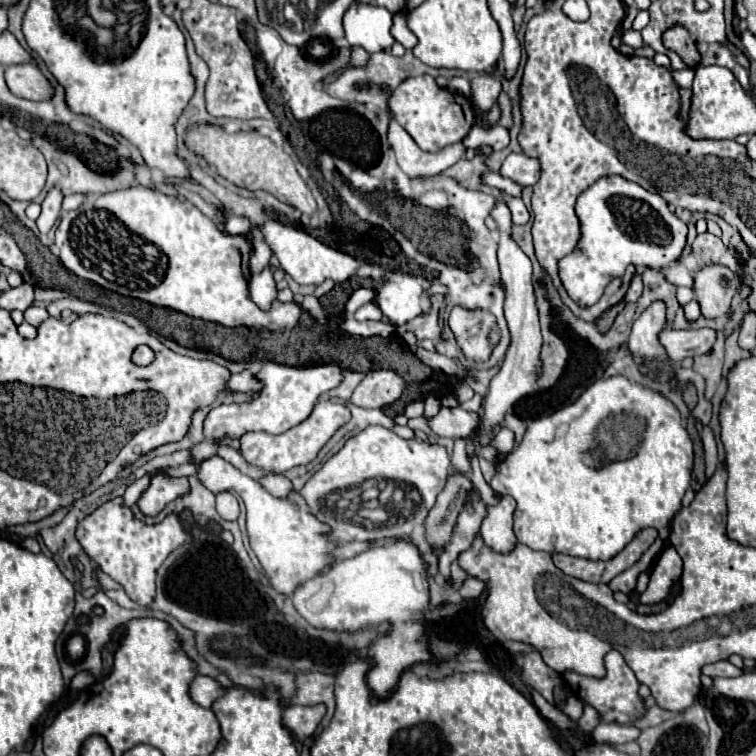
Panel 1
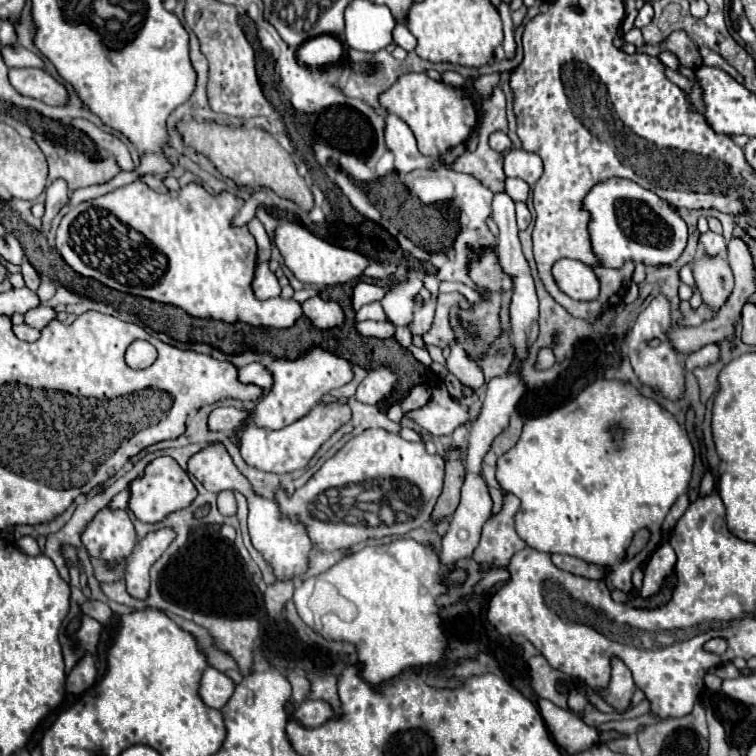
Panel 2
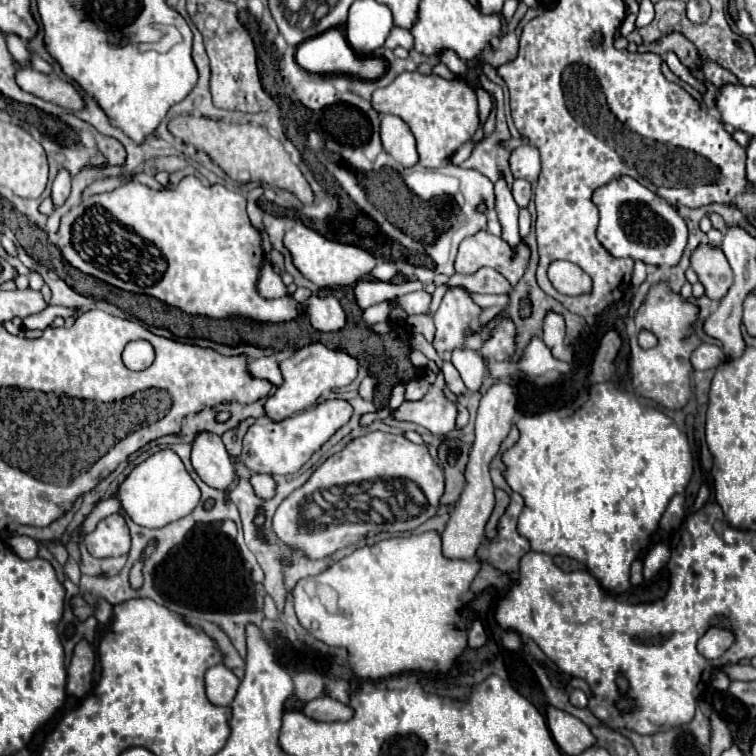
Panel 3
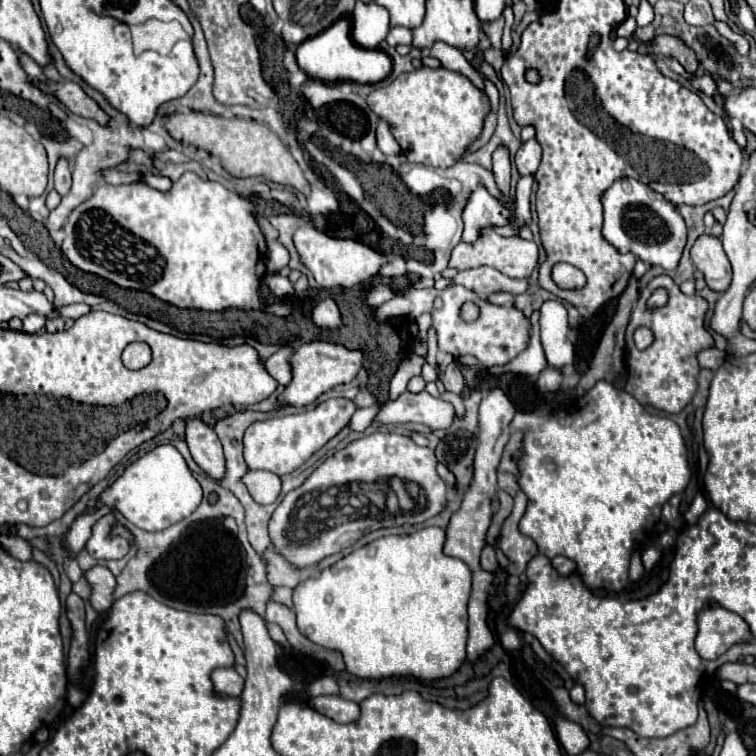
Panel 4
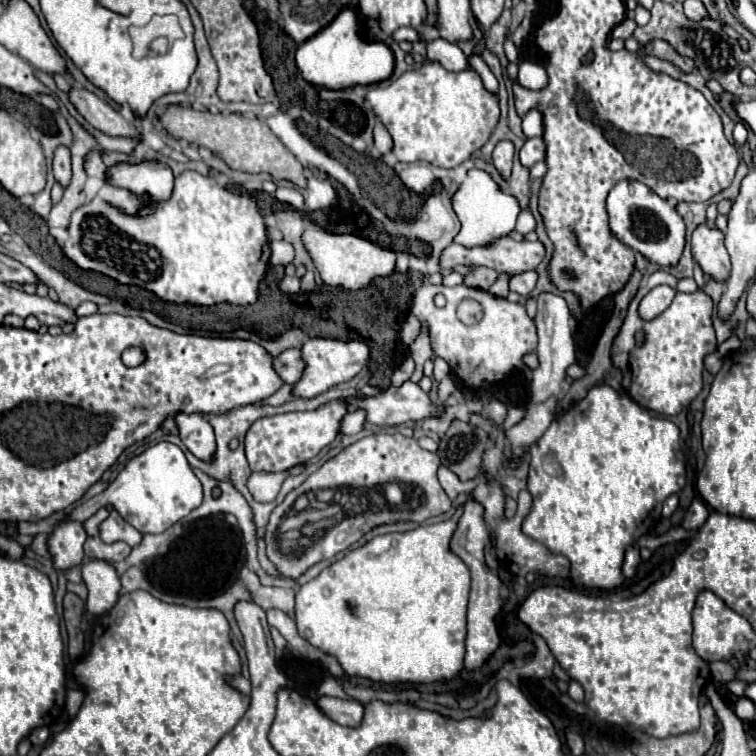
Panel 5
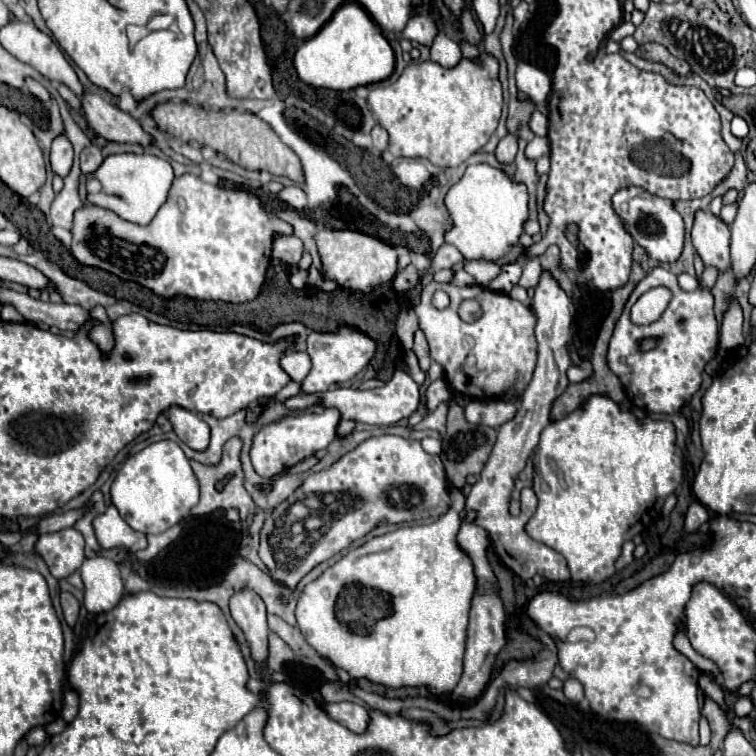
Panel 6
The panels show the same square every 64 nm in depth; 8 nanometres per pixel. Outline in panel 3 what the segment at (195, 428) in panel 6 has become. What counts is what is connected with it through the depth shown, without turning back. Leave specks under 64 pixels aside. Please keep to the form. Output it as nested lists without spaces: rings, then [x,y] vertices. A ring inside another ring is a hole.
[[[202,432],[192,444],[192,468],[210,488],[226,490],[236,480],[236,470],[224,442],[216,434]]]

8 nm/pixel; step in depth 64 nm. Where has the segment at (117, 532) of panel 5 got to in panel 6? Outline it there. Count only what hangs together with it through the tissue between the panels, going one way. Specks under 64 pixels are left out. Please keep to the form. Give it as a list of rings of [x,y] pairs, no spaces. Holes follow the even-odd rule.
[[[108,506],[102,516],[94,520],[96,538],[102,548],[114,548],[124,546],[130,552],[146,548],[146,536],[142,532],[132,530],[116,512],[114,506]]]

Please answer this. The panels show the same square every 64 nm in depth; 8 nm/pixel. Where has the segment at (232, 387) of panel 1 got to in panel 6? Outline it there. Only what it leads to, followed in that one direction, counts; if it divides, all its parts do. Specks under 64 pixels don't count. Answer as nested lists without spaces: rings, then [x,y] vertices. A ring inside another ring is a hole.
[[[288,352],[280,358],[280,366],[282,370],[294,380],[294,382],[300,382],[304,380],[304,376],[308,374],[308,368],[310,368],[310,360],[308,360],[308,354],[306,352]]]

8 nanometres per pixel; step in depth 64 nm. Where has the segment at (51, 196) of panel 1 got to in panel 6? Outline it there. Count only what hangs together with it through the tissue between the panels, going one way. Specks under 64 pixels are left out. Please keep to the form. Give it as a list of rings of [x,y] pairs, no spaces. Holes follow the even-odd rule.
[[[58,136],[52,142],[52,150],[50,150],[50,166],[52,166],[52,170],[58,176],[66,178],[70,168],[72,168],[72,156],[74,156],[74,152],[72,152],[72,144],[68,142],[68,138]]]

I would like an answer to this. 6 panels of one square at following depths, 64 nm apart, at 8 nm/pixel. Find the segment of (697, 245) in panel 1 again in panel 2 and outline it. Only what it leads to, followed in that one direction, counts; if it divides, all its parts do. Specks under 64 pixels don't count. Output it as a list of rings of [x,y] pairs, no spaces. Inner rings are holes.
[[[706,232],[700,236],[700,248],[706,256],[721,256],[724,260],[727,256],[727,246],[724,242],[724,238],[720,234],[714,234],[714,232]]]

